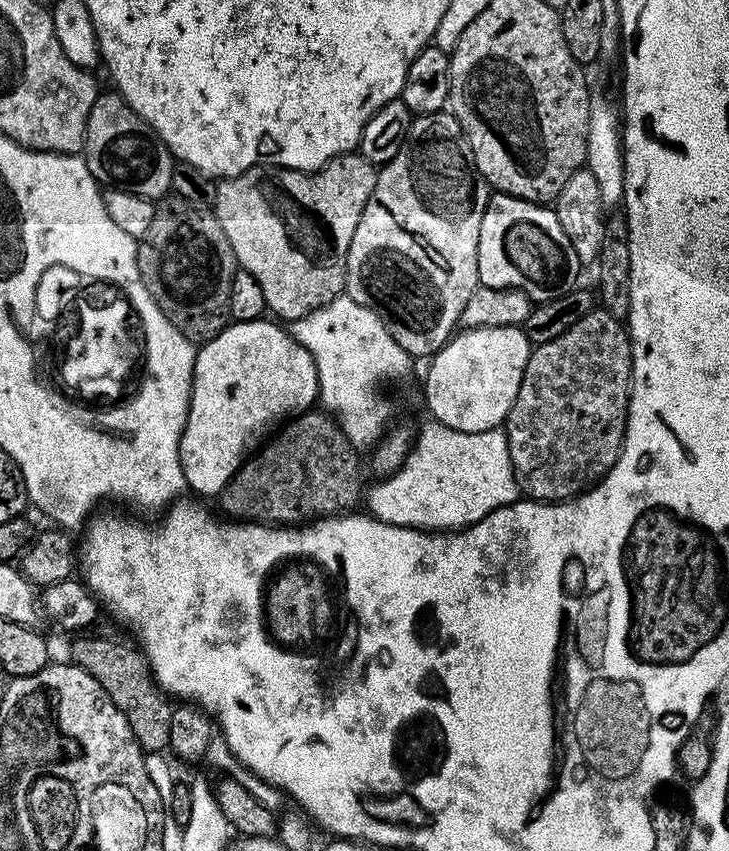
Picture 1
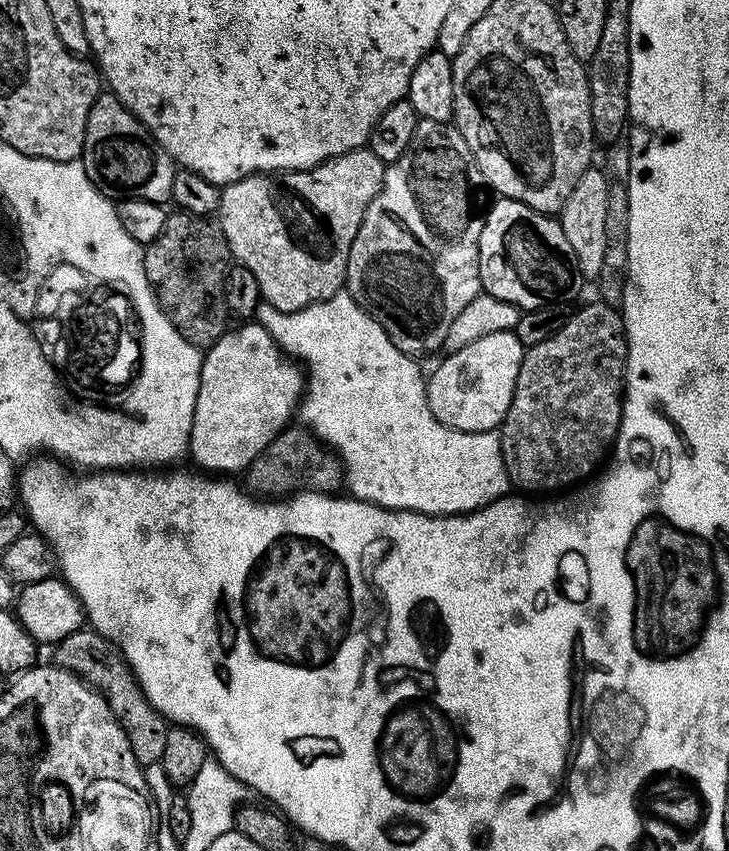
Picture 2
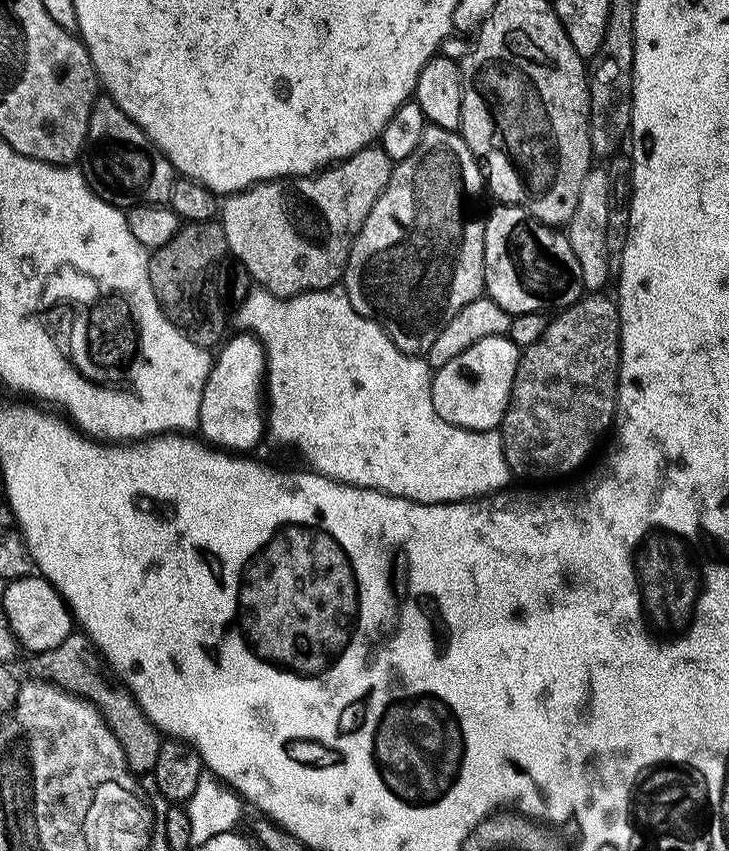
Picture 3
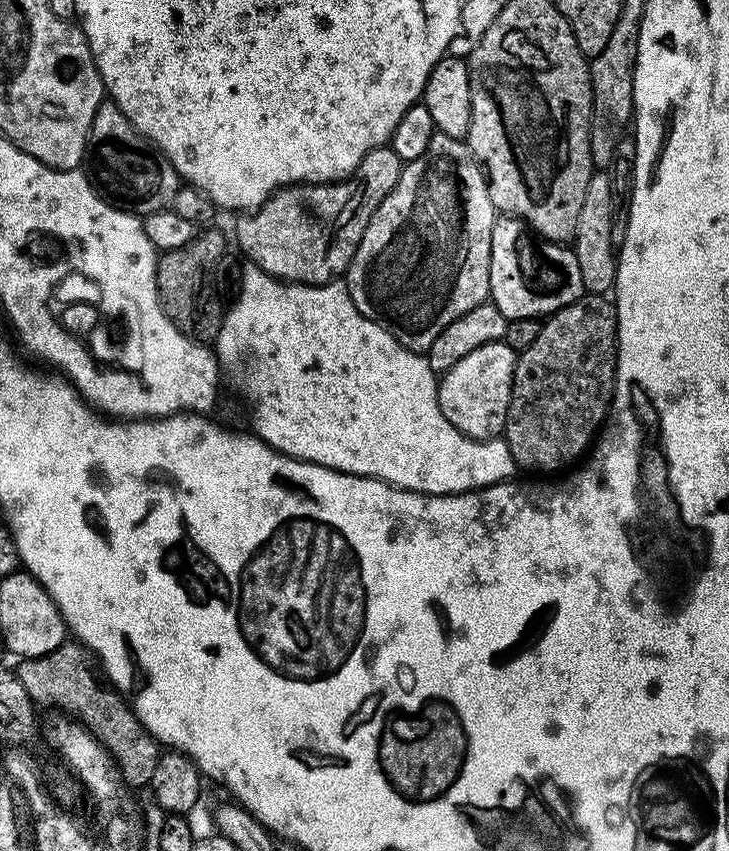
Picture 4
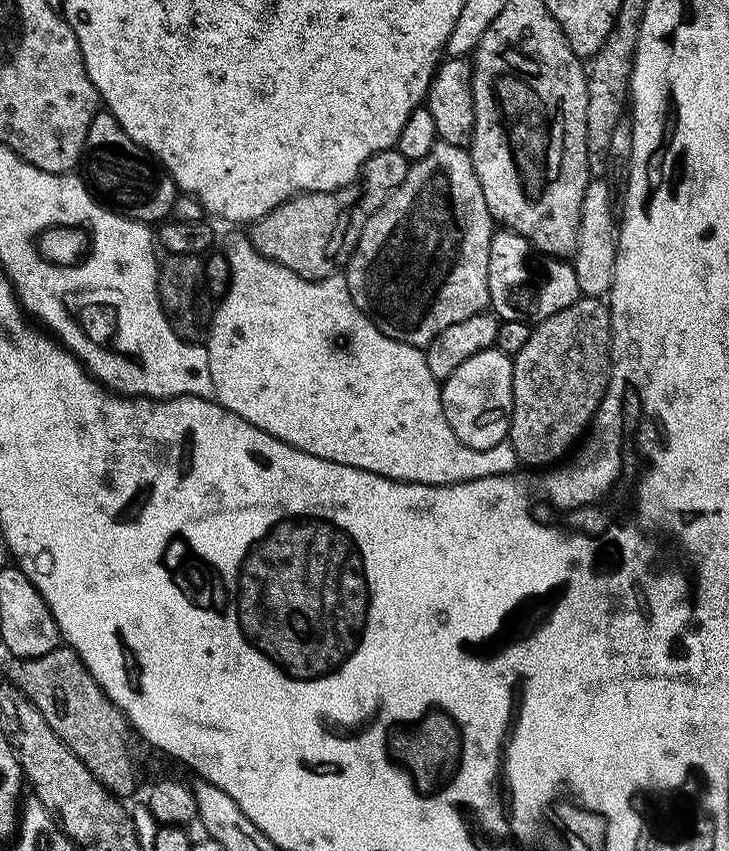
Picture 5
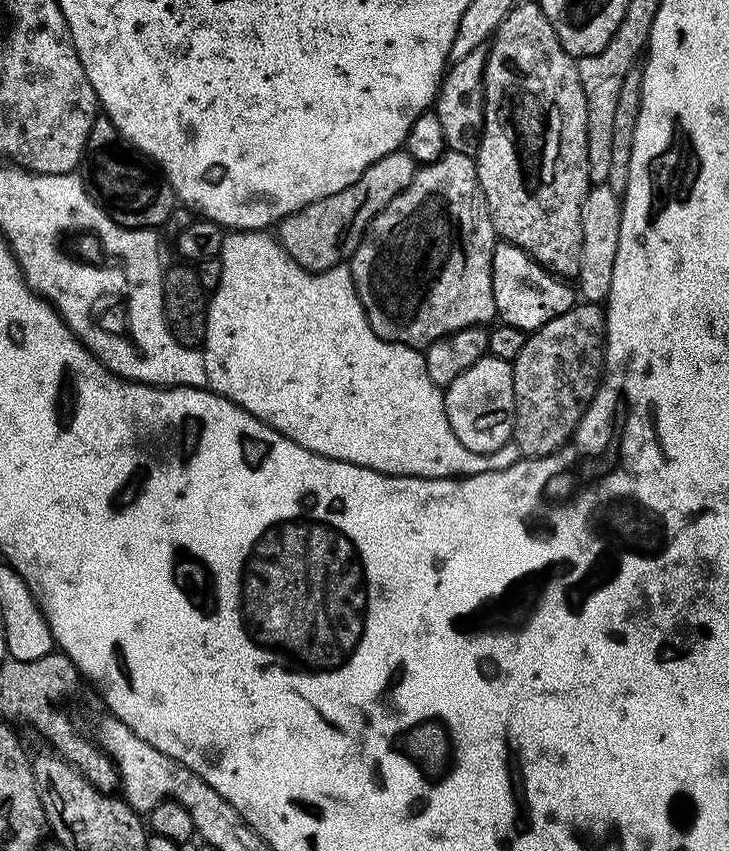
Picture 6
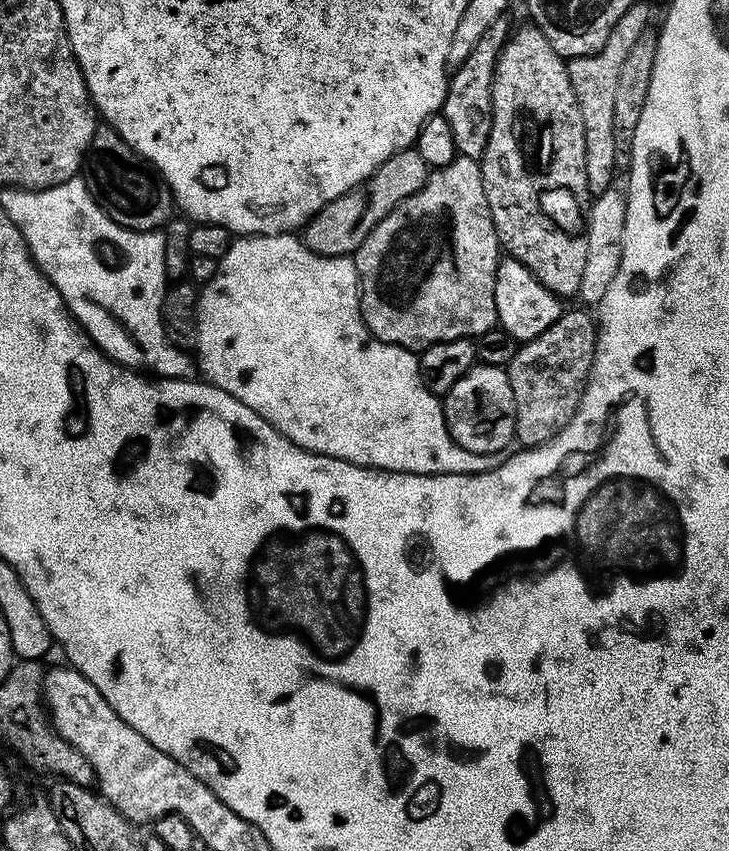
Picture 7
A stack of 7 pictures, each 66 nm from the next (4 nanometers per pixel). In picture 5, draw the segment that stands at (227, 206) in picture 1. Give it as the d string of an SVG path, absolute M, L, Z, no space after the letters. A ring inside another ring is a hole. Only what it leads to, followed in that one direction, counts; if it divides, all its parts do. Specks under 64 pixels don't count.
M395 148L374 154L360 167L360 175L344 188L333 192L304 192L282 202L270 214L251 225L250 239L267 260L281 264L286 270L307 280L324 280L337 275L339 266L347 265L354 246L362 234L362 226L402 186L410 162Z

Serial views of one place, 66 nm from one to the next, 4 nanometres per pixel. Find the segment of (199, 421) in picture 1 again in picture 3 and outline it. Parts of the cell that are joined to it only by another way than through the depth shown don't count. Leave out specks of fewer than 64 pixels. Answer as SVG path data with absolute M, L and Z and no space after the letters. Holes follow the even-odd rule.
M251 334L239 335L229 335L223 341L219 351L215 353L210 378L206 378L206 390L202 394L198 432L211 447L217 450L233 454L248 454L251 453L248 451L266 436L266 361L260 339Z

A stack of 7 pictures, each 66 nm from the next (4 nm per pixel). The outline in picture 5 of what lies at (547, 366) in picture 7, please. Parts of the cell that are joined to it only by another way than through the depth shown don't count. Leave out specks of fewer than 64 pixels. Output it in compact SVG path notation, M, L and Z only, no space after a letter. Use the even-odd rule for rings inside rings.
M581 296L566 306L566 310L550 314L550 318L539 321L533 327L526 346L512 357L512 417L507 443L514 446L516 459L521 465L540 470L563 461L577 447L578 441L596 419L596 411L608 389L608 373L611 370L612 316L603 299Z

